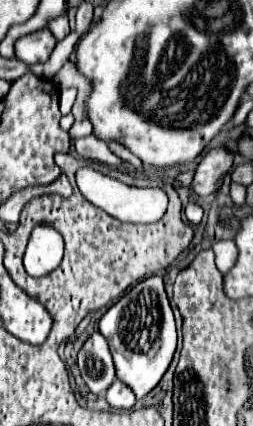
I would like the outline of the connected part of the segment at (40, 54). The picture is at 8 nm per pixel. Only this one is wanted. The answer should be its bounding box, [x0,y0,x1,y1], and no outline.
[16,30,56,64]

